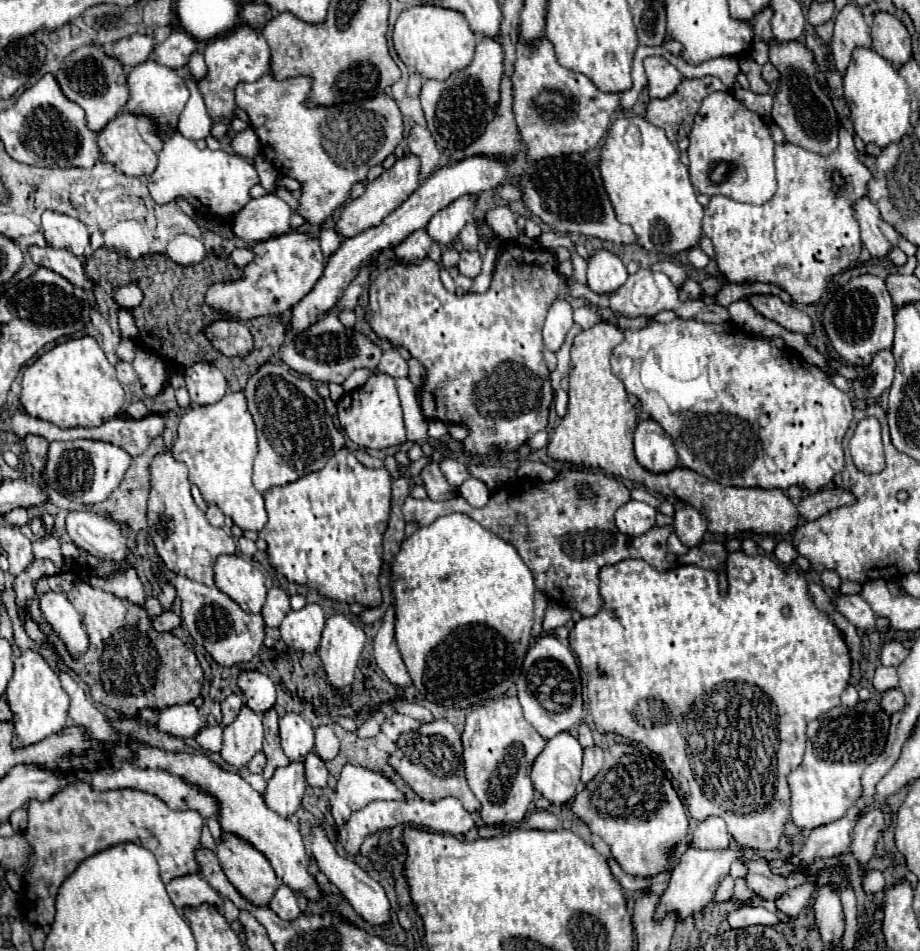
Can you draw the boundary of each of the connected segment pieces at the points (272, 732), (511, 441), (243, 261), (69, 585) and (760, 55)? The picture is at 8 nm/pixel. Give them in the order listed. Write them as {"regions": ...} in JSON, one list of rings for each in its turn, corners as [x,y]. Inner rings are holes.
{"regions":[[[[275,707],[269,709],[267,713],[263,713],[263,725],[265,725],[263,753],[267,757],[267,765],[265,765],[265,771],[263,771],[263,779],[269,781],[277,767],[289,765],[289,759],[287,759],[287,755],[283,753],[283,749],[279,745],[279,729],[277,729],[277,711],[275,711]]],[[[509,241],[501,243],[501,253],[497,257],[491,287],[481,295],[449,293],[439,281],[439,265],[429,257],[419,265],[389,265],[369,287],[367,319],[379,337],[393,341],[393,345],[405,347],[425,367],[425,383],[419,395],[423,415],[433,421],[439,419],[445,423],[467,425],[471,431],[465,439],[467,453],[499,455],[493,445],[501,445],[503,451],[517,451],[533,433],[547,429],[553,389],[547,365],[543,361],[541,327],[547,309],[559,297],[569,299],[573,307],[591,307],[587,299],[577,297],[575,301],[575,297],[569,295],[569,281],[567,277],[557,273],[557,259],[553,251],[527,249],[517,241]]],[[[235,249],[233,253],[231,253],[231,261],[239,267],[239,269],[243,269],[249,261],[253,261],[253,251],[251,249]]],[[[57,573],[37,581],[35,601],[29,607],[31,617],[45,631],[51,631],[51,625],[47,625],[47,621],[41,617],[39,599],[47,591],[65,591],[65,597],[73,603],[87,627],[89,649],[79,657],[69,657],[63,651],[61,659],[89,685],[91,697],[97,703],[135,717],[143,707],[165,709],[171,705],[189,703],[201,695],[205,673],[195,653],[179,637],[155,631],[145,607],[119,599],[113,593],[91,587],[89,583],[73,583],[71,573]]],[[[762,41],[753,43],[751,56],[759,65],[765,65],[769,62],[768,44]]]]}

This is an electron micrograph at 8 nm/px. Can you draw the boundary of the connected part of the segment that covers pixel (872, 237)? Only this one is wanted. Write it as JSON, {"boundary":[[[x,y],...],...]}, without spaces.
{"boundary":[[[869,197],[855,201],[853,213],[861,229],[861,241],[871,257],[885,257],[889,249],[897,245],[897,231],[881,219],[879,209],[869,201]]]}

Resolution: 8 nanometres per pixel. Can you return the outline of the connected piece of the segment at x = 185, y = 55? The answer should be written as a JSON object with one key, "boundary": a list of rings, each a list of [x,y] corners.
{"boundary":[[[173,31],[153,51],[153,59],[171,69],[181,69],[189,63],[191,53],[197,51],[197,41],[187,31]]]}

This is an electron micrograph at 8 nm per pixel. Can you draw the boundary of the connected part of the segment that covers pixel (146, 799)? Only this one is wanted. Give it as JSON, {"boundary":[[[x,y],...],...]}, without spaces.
{"boundary":[[[75,781],[65,785],[59,793],[55,793],[47,801],[29,801],[29,823],[23,831],[23,837],[31,845],[31,857],[25,863],[27,871],[23,877],[23,915],[29,923],[33,925],[51,925],[55,917],[55,897],[61,887],[61,883],[77,869],[77,865],[91,857],[97,851],[103,851],[107,847],[133,841],[143,847],[147,847],[155,857],[161,867],[161,879],[167,883],[173,877],[181,877],[187,873],[197,873],[197,861],[195,861],[195,849],[201,847],[199,835],[203,827],[203,819],[197,811],[175,811],[169,809],[159,797],[149,795],[145,791],[137,789],[115,789],[115,791],[93,791],[87,783]]]}

